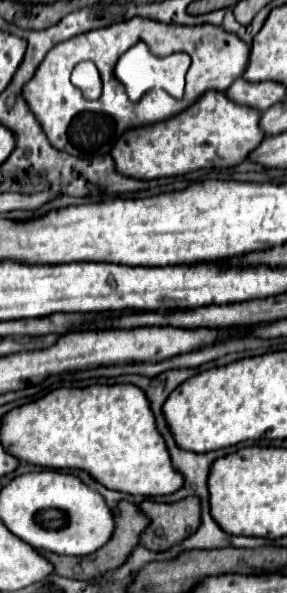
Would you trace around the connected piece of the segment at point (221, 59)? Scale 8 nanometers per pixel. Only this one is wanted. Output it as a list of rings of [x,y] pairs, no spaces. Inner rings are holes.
[[[132,18],[126,22],[112,24],[108,28],[90,30],[88,34],[78,34],[68,42],[54,46],[46,54],[44,62],[36,68],[32,82],[28,82],[28,86],[24,88],[24,100],[28,102],[28,108],[32,108],[34,118],[40,122],[44,134],[48,136],[48,142],[52,142],[56,150],[80,158],[94,158],[100,156],[100,150],[102,154],[108,154],[116,138],[126,130],[176,116],[188,106],[192,106],[192,102],[196,102],[208,90],[224,92],[236,78],[244,74],[248,64],[248,54],[250,46],[244,44],[240,38],[236,38],[236,34],[226,32],[220,26],[212,24],[176,26],[148,18]],[[136,42],[148,42],[148,48],[152,48],[152,52],[160,56],[186,52],[192,58],[190,70],[186,74],[186,88],[182,100],[176,100],[170,94],[156,90],[144,94],[140,102],[128,100],[126,92],[122,90],[122,84],[114,78],[114,66],[118,58]],[[82,60],[92,60],[100,72],[102,96],[98,100],[86,100],[82,92],[70,82],[74,66]]]

